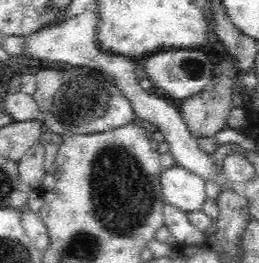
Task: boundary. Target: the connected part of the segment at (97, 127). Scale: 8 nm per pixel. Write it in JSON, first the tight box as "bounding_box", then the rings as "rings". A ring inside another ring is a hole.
{"bounding_box":[51,67,135,133],"rings":[[[87,67],[64,72],[64,82],[54,95],[51,114],[65,130],[79,133],[109,131],[128,124],[135,115],[127,96],[117,86],[111,85],[101,71]]]}

